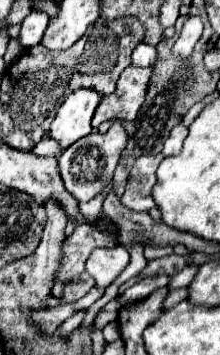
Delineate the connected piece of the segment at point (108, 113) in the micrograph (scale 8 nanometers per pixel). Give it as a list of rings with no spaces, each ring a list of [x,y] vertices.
[[[130,65],[122,71],[118,79],[118,87],[112,95],[102,97],[100,105],[94,111],[92,127],[96,129],[102,121],[120,119],[120,121],[134,121],[138,115],[140,105],[144,103],[144,95],[148,89],[152,69],[150,67],[136,67]]]

